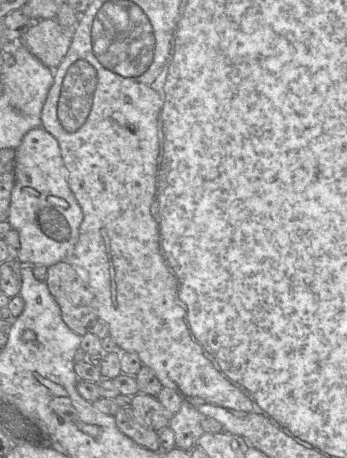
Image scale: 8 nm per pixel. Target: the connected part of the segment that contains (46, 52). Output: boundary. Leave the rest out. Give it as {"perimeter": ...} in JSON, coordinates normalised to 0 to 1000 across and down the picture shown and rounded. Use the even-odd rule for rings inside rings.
{"perimeter":[[[159,41],[98,46],[52,90],[135,148],[156,153],[199,109],[210,68],[176,59]]]}

